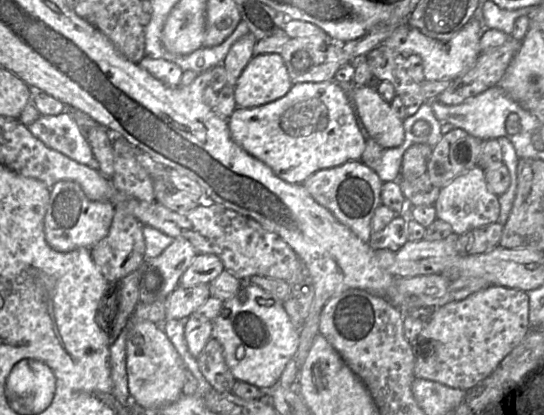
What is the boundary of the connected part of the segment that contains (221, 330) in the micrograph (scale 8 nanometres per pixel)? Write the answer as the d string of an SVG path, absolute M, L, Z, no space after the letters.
M247 282L237 295L224 300L220 314L213 320L212 337L220 342L226 364L237 381L272 389L279 383L287 363L296 356L300 329L293 324L281 301Z

